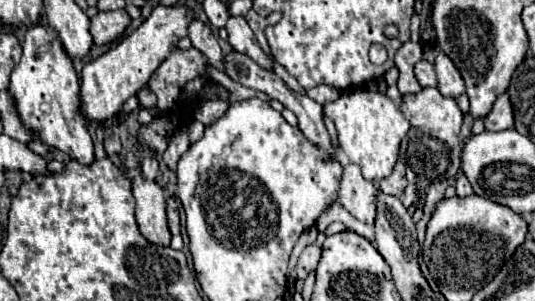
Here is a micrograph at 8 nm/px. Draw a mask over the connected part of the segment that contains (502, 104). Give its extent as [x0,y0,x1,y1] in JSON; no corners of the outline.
[485,94,513,132]

